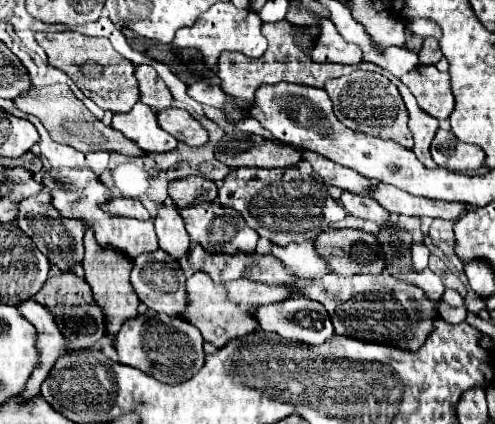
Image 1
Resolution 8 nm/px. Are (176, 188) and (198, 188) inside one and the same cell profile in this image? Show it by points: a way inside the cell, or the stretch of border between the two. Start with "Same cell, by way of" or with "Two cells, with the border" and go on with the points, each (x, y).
Same cell, by way of (187, 188)

